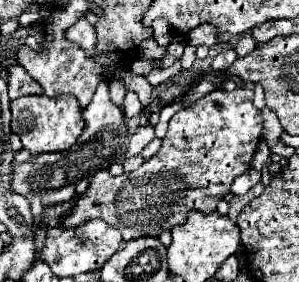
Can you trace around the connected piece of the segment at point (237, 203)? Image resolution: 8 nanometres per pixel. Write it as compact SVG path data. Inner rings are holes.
M258 182L248 194L244 194L244 196L234 196L232 200L230 200L230 212L228 212L228 216L230 216L230 220L232 222L236 222L236 218L238 218L238 214L256 198L256 196L260 196L262 194L262 190L264 190L264 184L262 182Z

